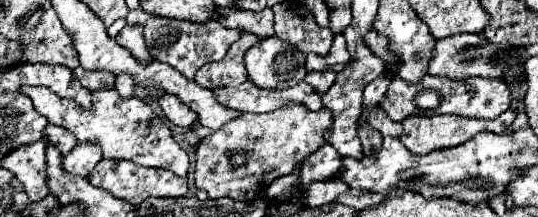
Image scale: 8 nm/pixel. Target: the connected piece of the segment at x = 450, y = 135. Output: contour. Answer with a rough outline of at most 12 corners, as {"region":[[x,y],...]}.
{"region":[[511,109],[493,120],[409,116],[399,140],[423,156],[461,146],[479,132],[501,134]]}

